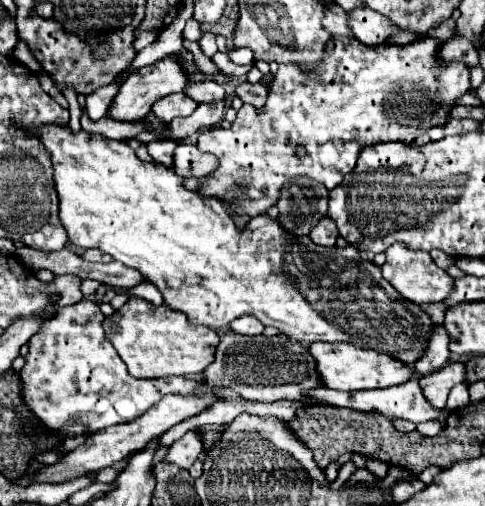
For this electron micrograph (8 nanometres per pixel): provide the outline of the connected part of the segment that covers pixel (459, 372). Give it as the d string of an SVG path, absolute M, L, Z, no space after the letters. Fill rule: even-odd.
M452 362L446 368L420 378L420 386L422 386L424 398L438 410L438 408L446 408L448 392L462 380L464 380L464 364Z

